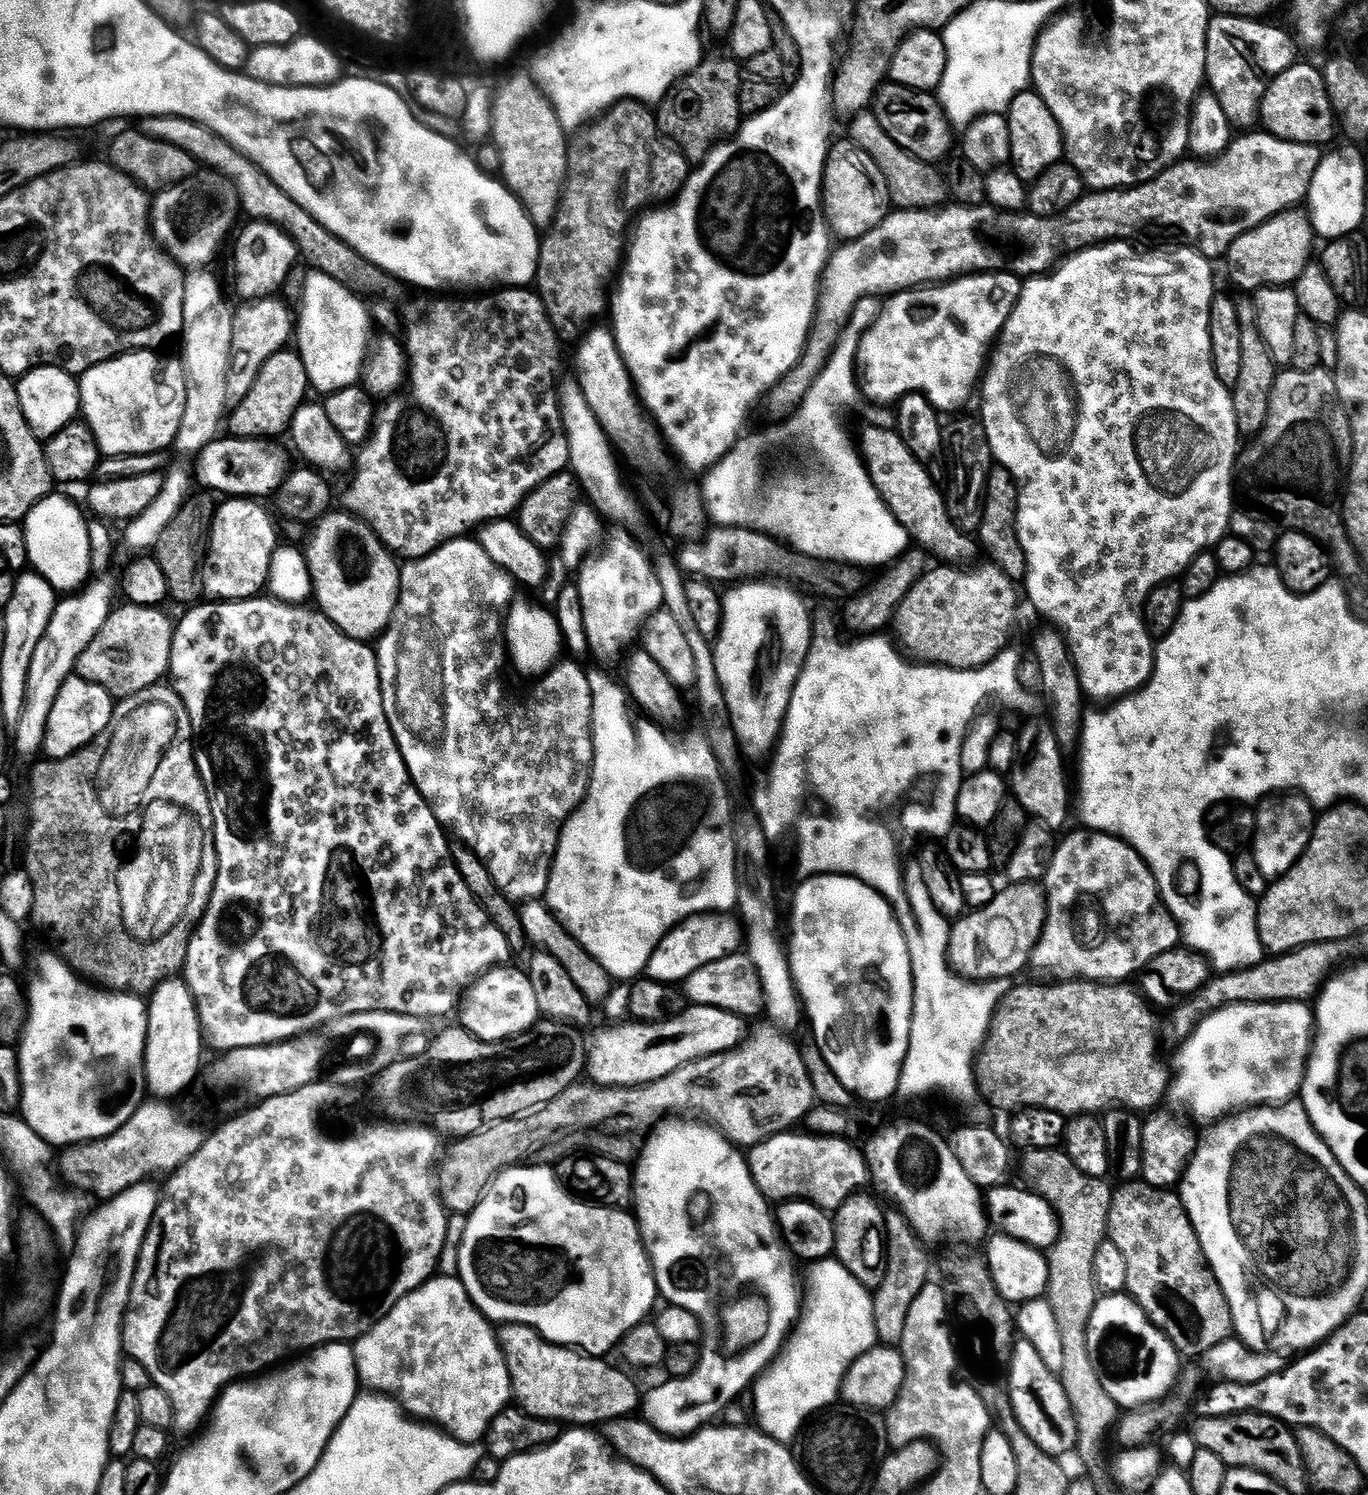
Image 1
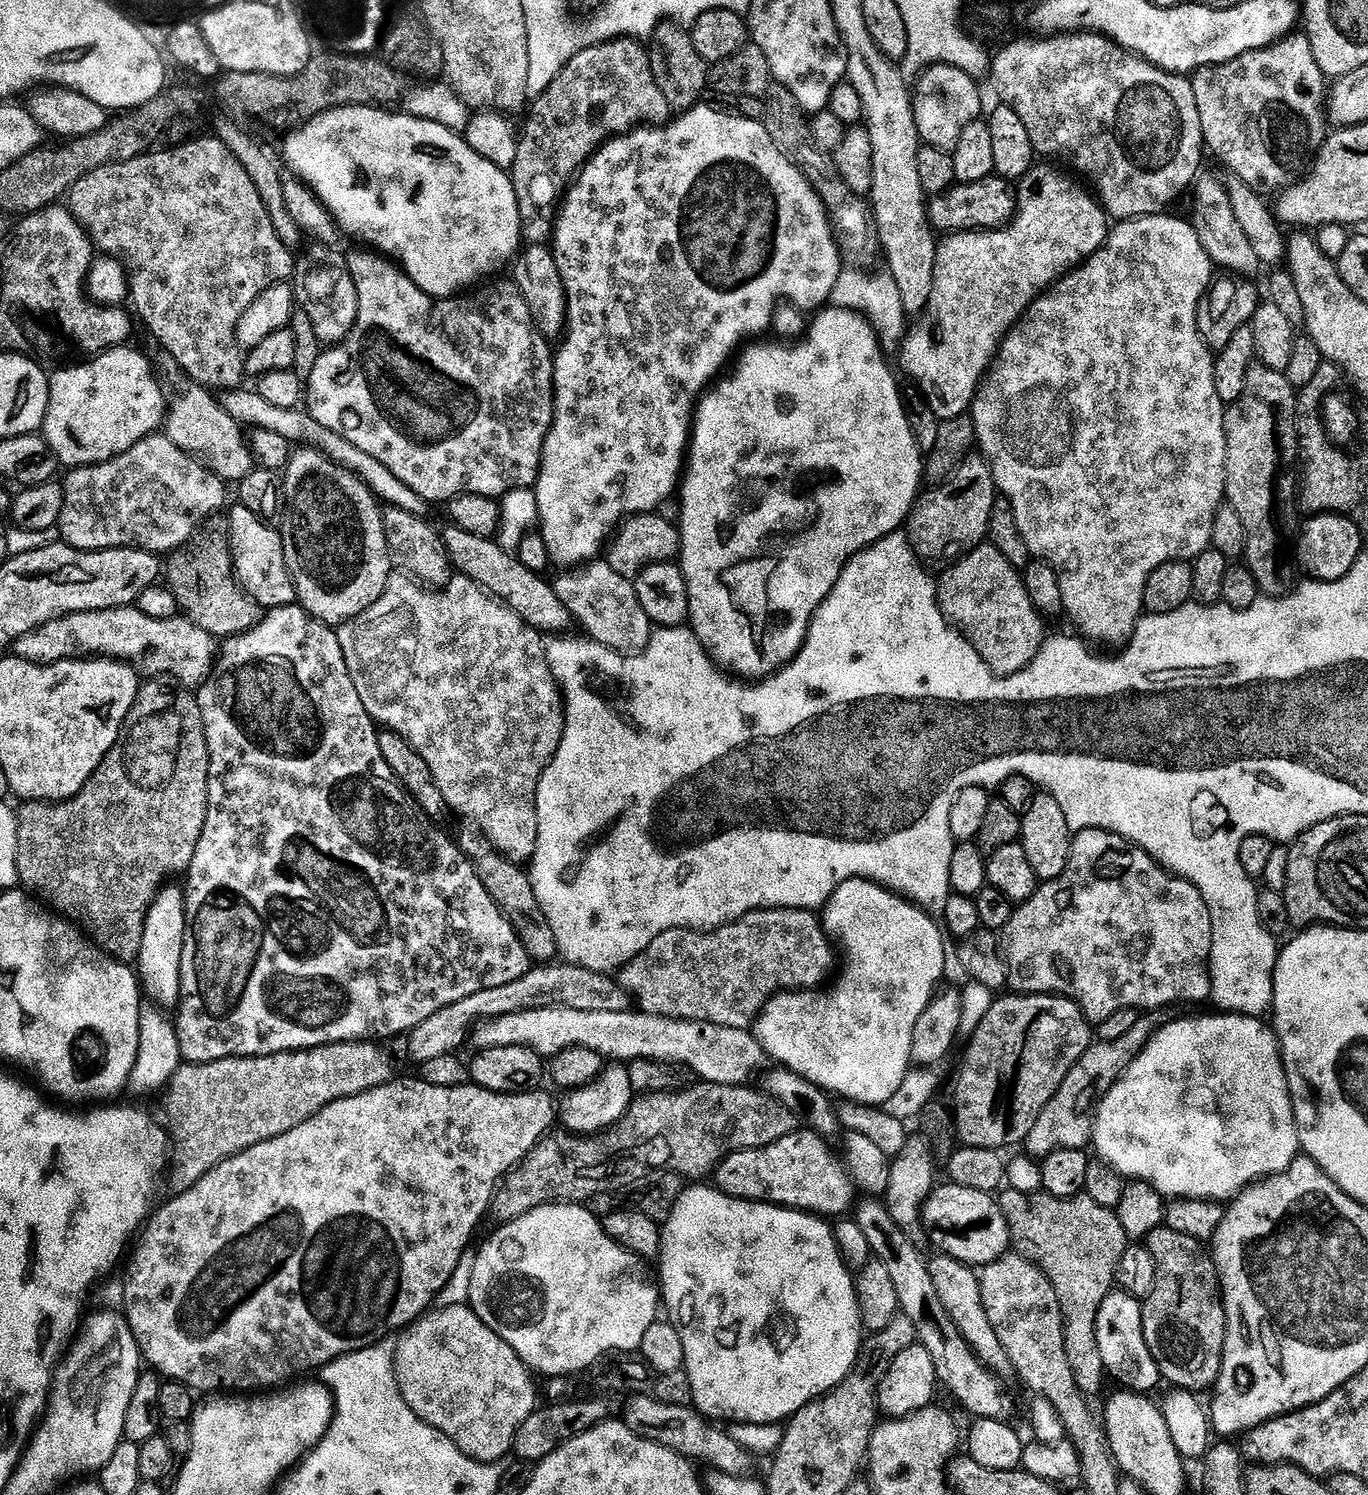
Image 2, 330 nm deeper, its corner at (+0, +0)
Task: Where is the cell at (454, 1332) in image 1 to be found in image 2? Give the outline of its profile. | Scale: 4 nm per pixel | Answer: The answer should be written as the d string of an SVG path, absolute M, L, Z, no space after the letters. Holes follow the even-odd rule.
M459 1304L458 1306L450 1306L449 1308L437 1307L435 1310L429 1311L420 1317L415 1324L407 1329L404 1341L399 1341L398 1351L396 1354L396 1371L400 1377L400 1386L404 1390L404 1397L408 1405L425 1420L431 1428L436 1428L446 1436L451 1436L452 1441L464 1451L466 1455L475 1460L480 1460L484 1464L495 1464L503 1461L503 1456L507 1452L511 1453L516 1447L516 1435L522 1426L522 1422L526 1422L526 1418L530 1418L530 1414L536 1411L538 1401L536 1401L536 1384L533 1373L530 1371L524 1359L518 1355L516 1351L509 1346L507 1339L503 1335L500 1336L495 1332L497 1329L491 1323L487 1324L478 1313L468 1304Z

